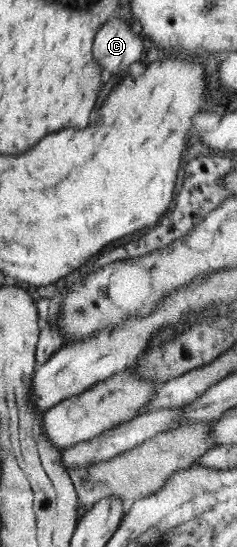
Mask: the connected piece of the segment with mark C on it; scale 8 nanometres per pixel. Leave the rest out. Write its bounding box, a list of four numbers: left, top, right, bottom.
[92,17,144,73]

